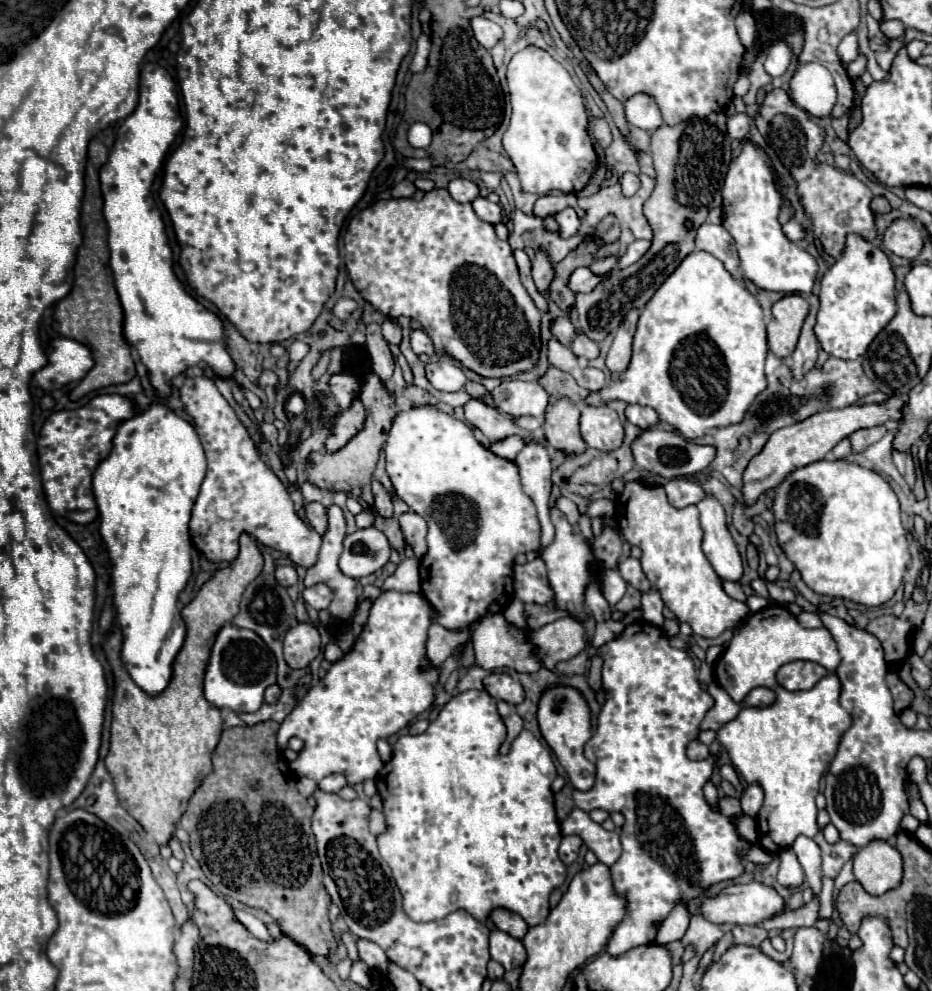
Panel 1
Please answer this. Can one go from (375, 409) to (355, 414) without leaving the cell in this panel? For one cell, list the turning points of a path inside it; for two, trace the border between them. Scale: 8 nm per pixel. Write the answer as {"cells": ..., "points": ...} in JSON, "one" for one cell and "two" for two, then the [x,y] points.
{"cells":"two","points":[[348,441],[351,441],[352,437],[355,437],[356,433],[363,429],[364,421],[366,420],[366,408],[362,401],[360,401],[359,396]]}

